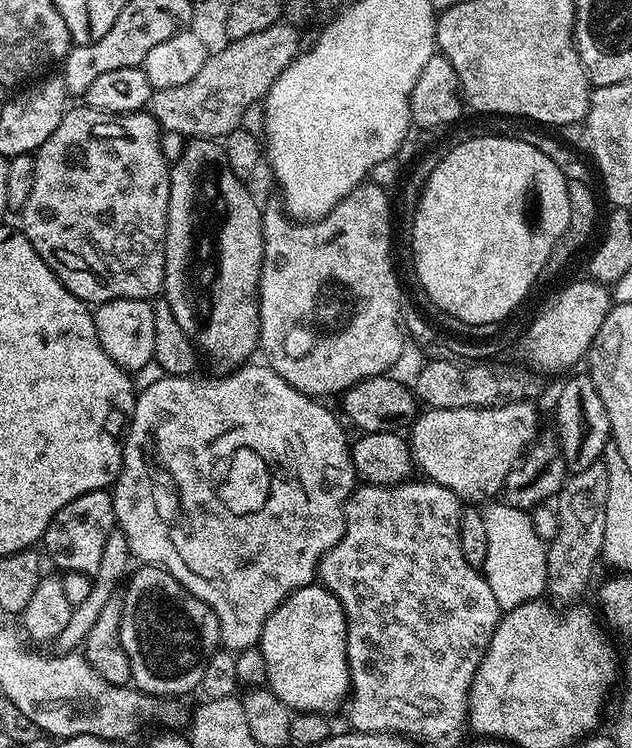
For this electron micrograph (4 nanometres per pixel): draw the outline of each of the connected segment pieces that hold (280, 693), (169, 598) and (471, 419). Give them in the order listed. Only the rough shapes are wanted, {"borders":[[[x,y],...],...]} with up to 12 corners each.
{"borders":[[[313,582],[266,618],[267,687],[293,713],[341,711],[346,614]],[[165,568],[122,588],[122,650],[141,693],[195,693],[218,618]],[[531,399],[428,408],[417,469],[464,502],[504,487],[536,439]]]}

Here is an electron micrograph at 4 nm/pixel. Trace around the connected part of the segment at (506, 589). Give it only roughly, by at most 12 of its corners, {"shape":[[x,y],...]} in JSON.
{"shape":[[527,511],[484,512],[482,569],[502,610],[545,595],[545,541]]}

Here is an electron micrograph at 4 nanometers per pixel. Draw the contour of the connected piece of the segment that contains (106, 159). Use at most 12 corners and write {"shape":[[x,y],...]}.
{"shape":[[67,109],[22,230],[92,306],[164,287],[147,110]]}

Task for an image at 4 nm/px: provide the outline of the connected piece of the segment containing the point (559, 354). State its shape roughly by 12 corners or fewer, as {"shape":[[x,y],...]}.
{"shape":[[568,284],[520,340],[523,363],[560,372],[587,357],[614,301]]}

